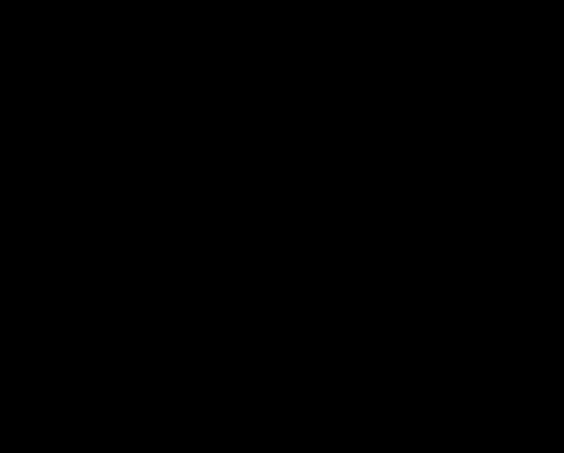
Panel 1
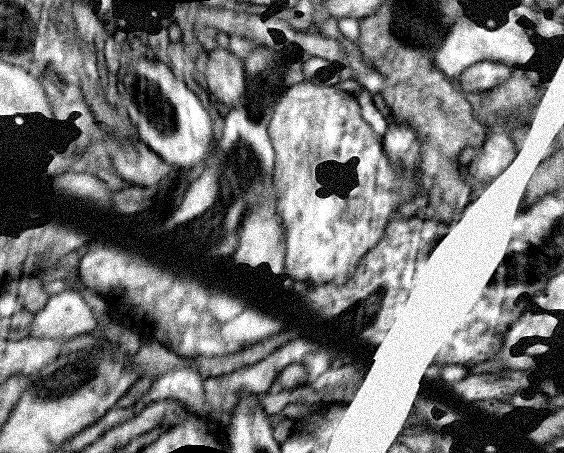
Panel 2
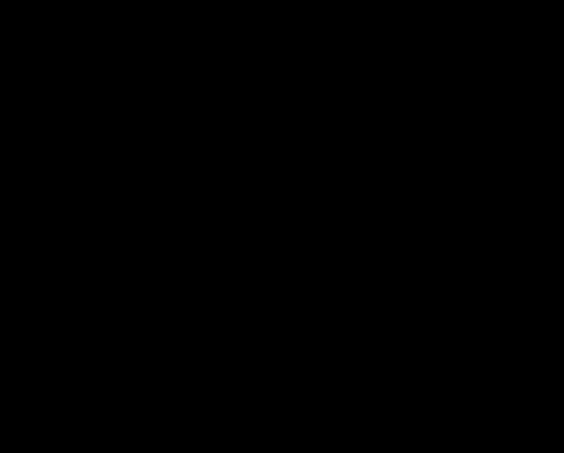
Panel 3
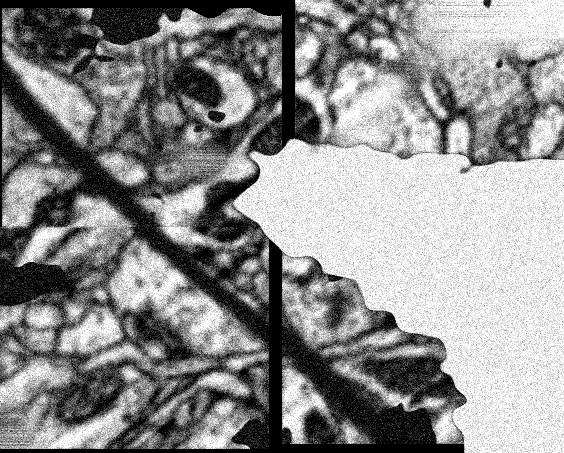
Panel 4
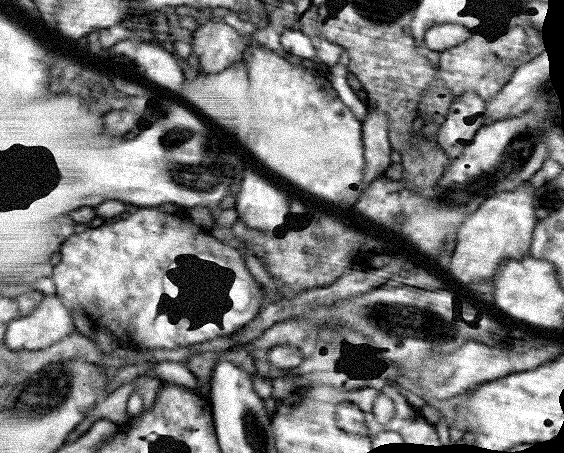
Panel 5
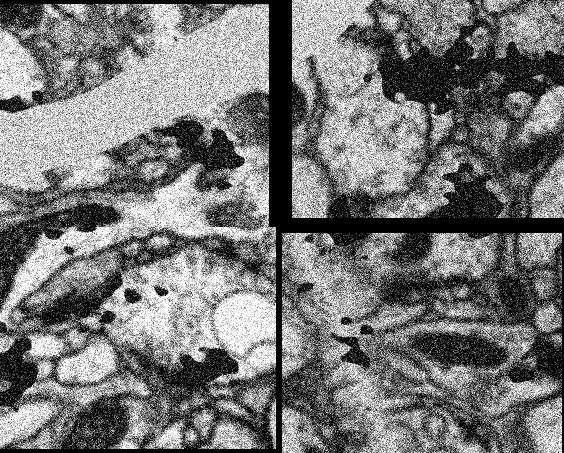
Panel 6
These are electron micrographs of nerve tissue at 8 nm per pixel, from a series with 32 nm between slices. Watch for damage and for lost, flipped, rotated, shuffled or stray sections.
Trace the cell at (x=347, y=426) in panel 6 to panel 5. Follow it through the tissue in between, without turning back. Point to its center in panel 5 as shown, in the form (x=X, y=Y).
(x=281, y=388)

